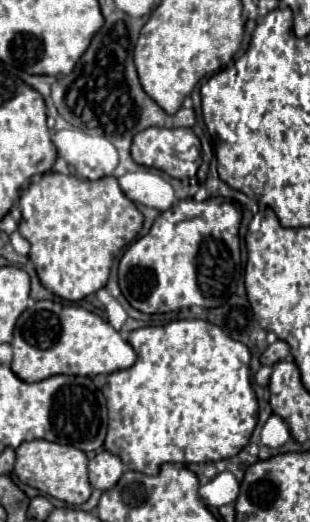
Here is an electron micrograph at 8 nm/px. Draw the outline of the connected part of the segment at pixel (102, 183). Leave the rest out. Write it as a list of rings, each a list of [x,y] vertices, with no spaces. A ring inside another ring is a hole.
[[[44,173],[22,191],[18,209],[21,213],[18,231],[30,243],[28,257],[36,267],[40,283],[56,297],[70,303],[82,301],[84,297],[96,293],[106,285],[114,259],[124,247],[128,247],[134,241],[144,223],[144,215],[136,209],[136,205],[130,199],[126,199],[126,195],[122,195],[116,177],[86,181],[72,175]]]

